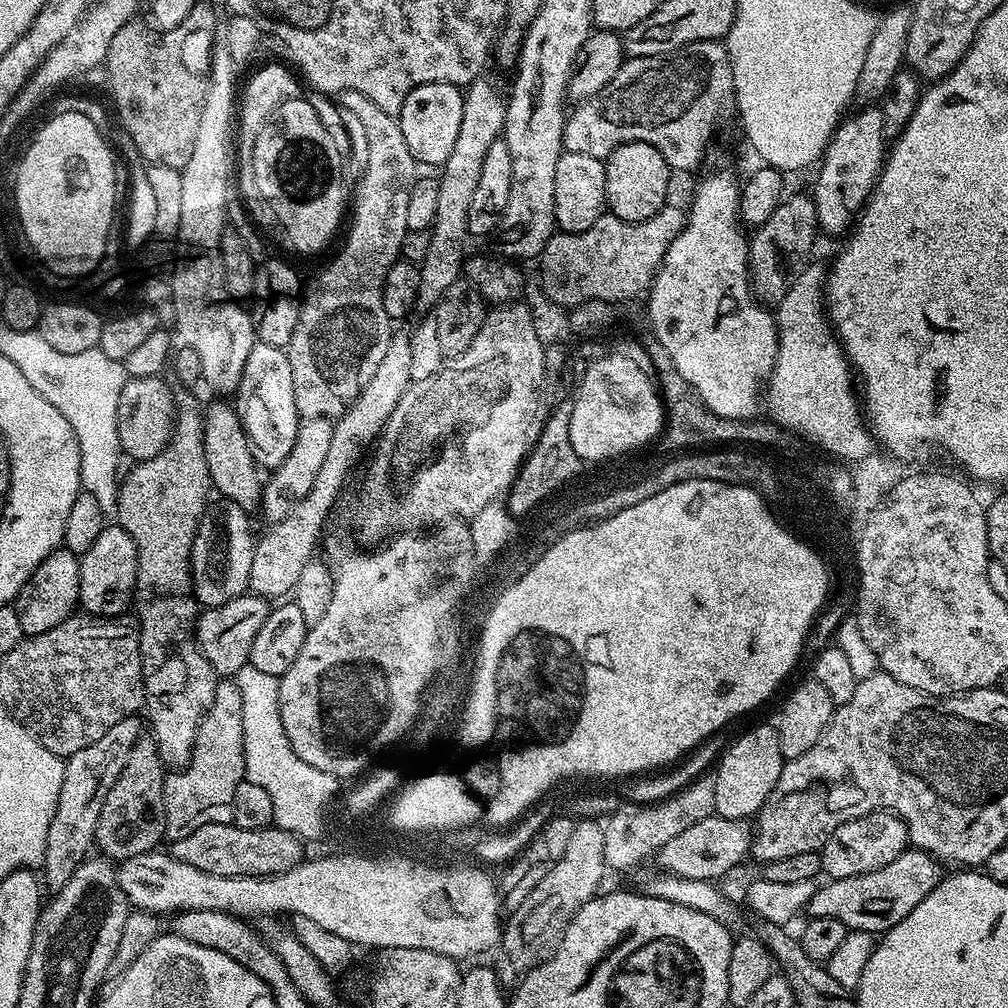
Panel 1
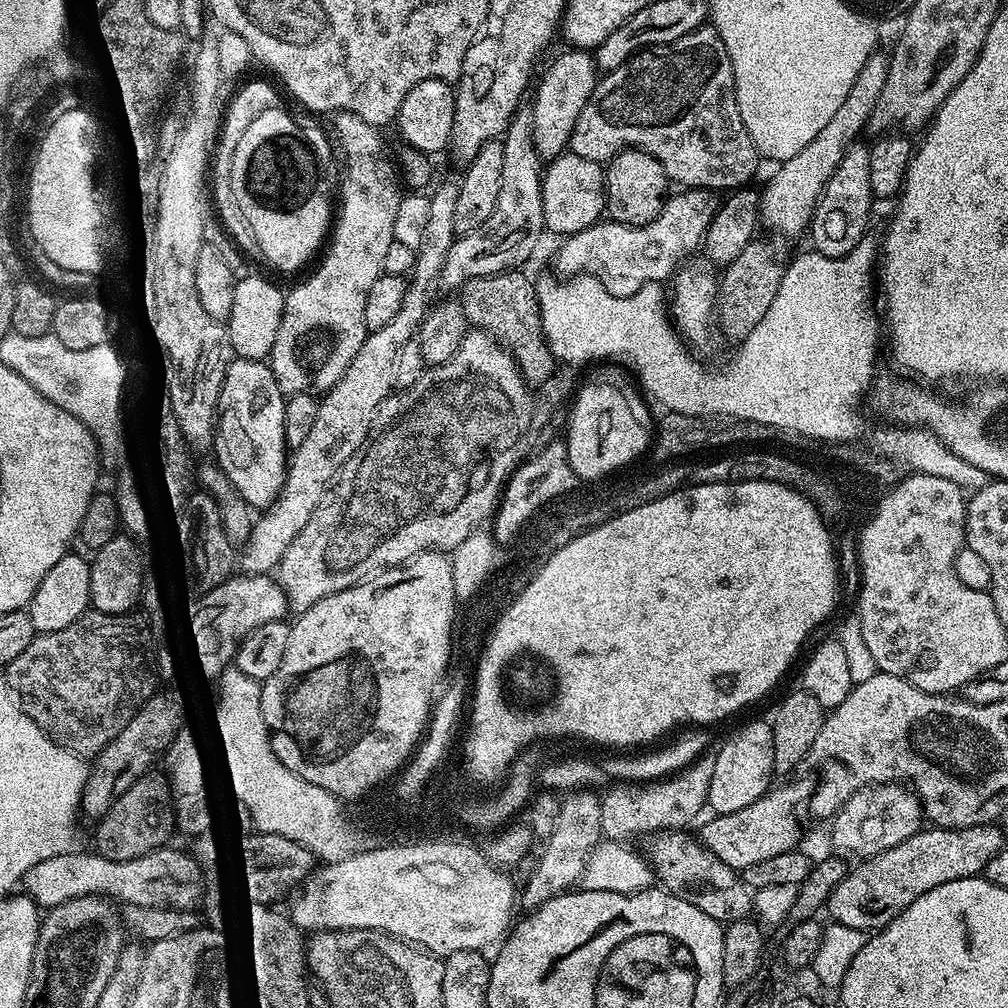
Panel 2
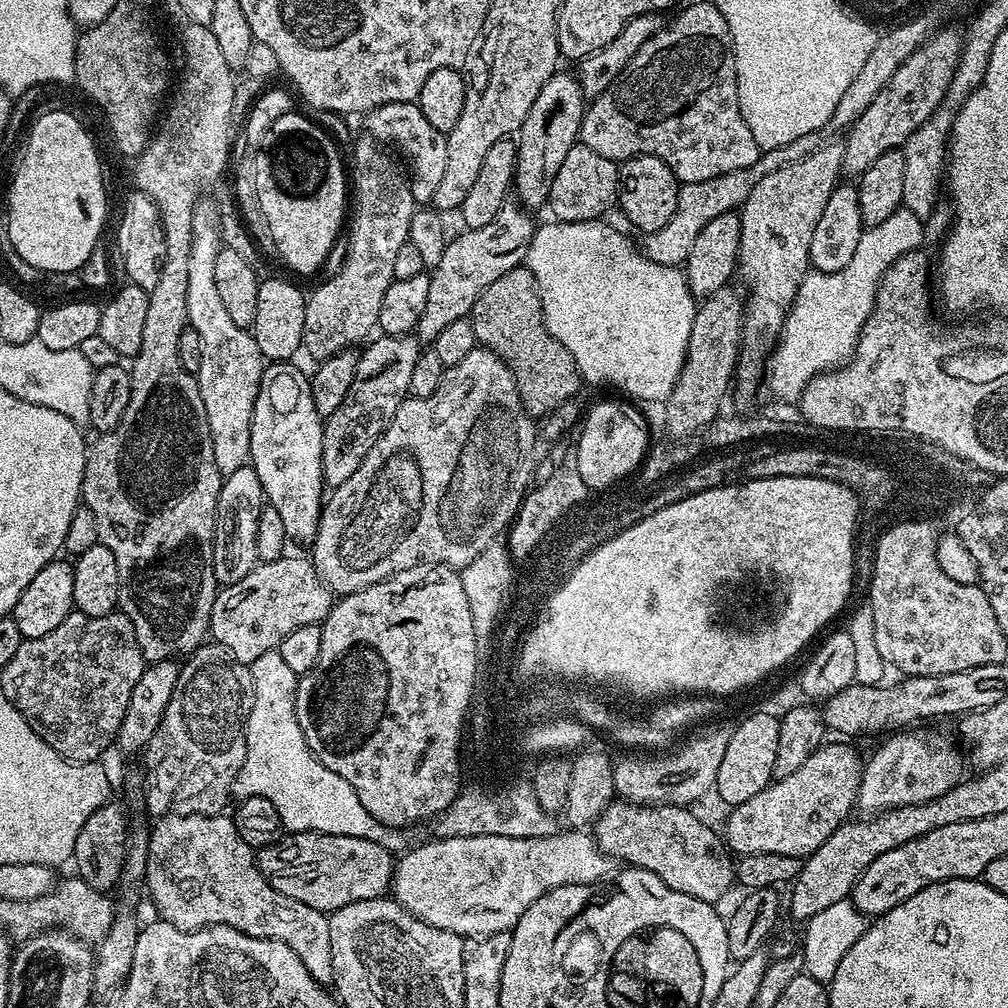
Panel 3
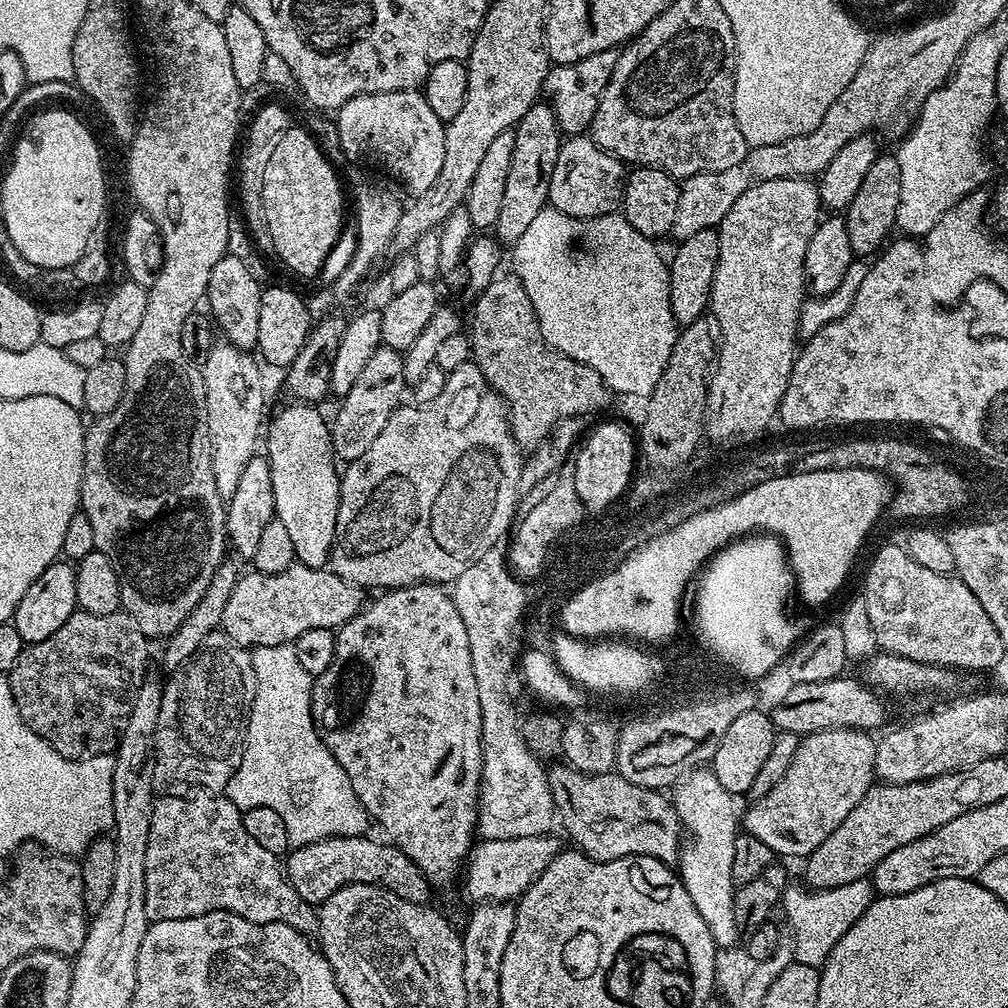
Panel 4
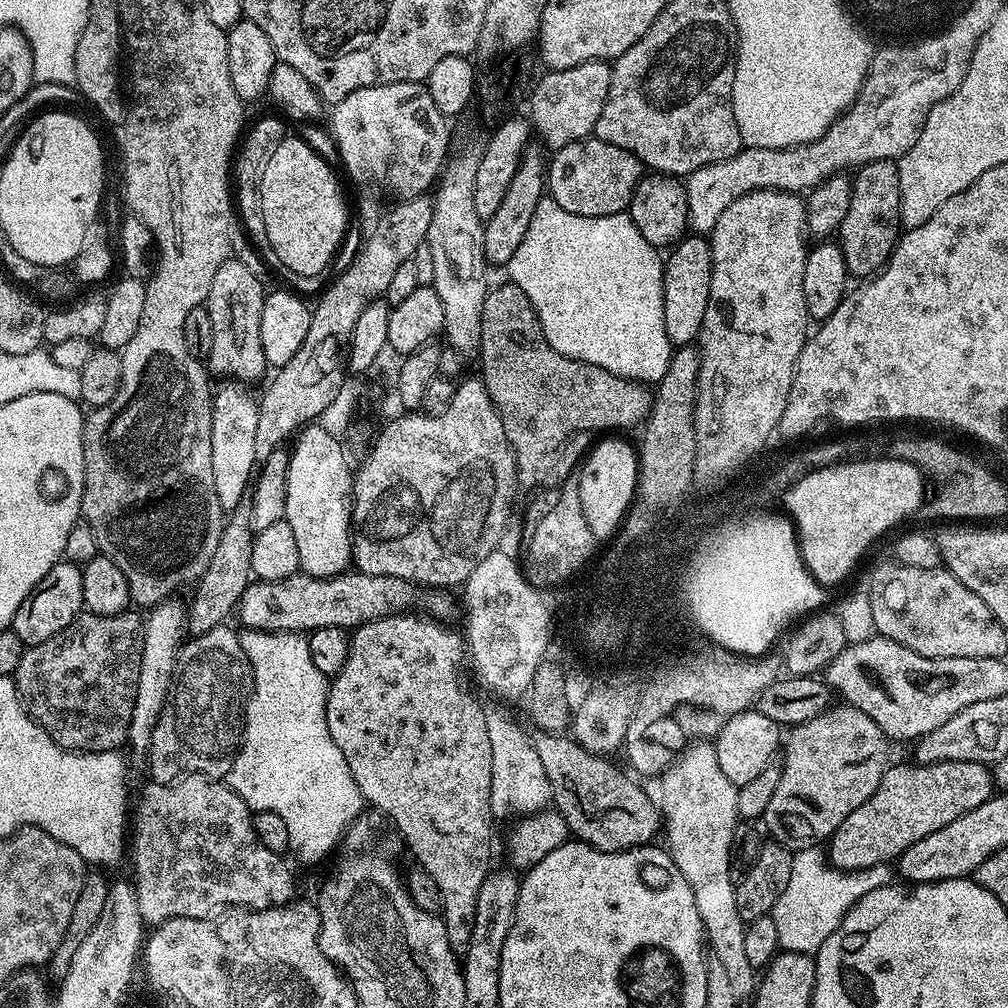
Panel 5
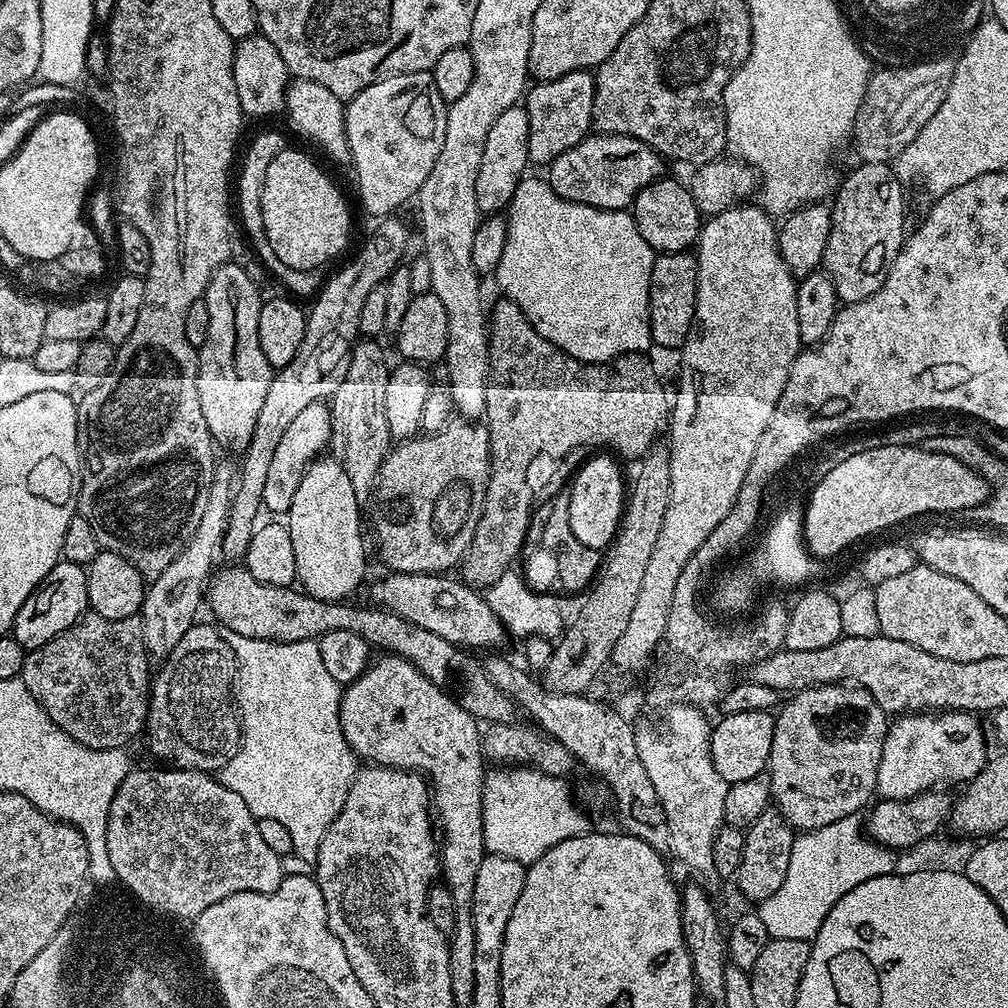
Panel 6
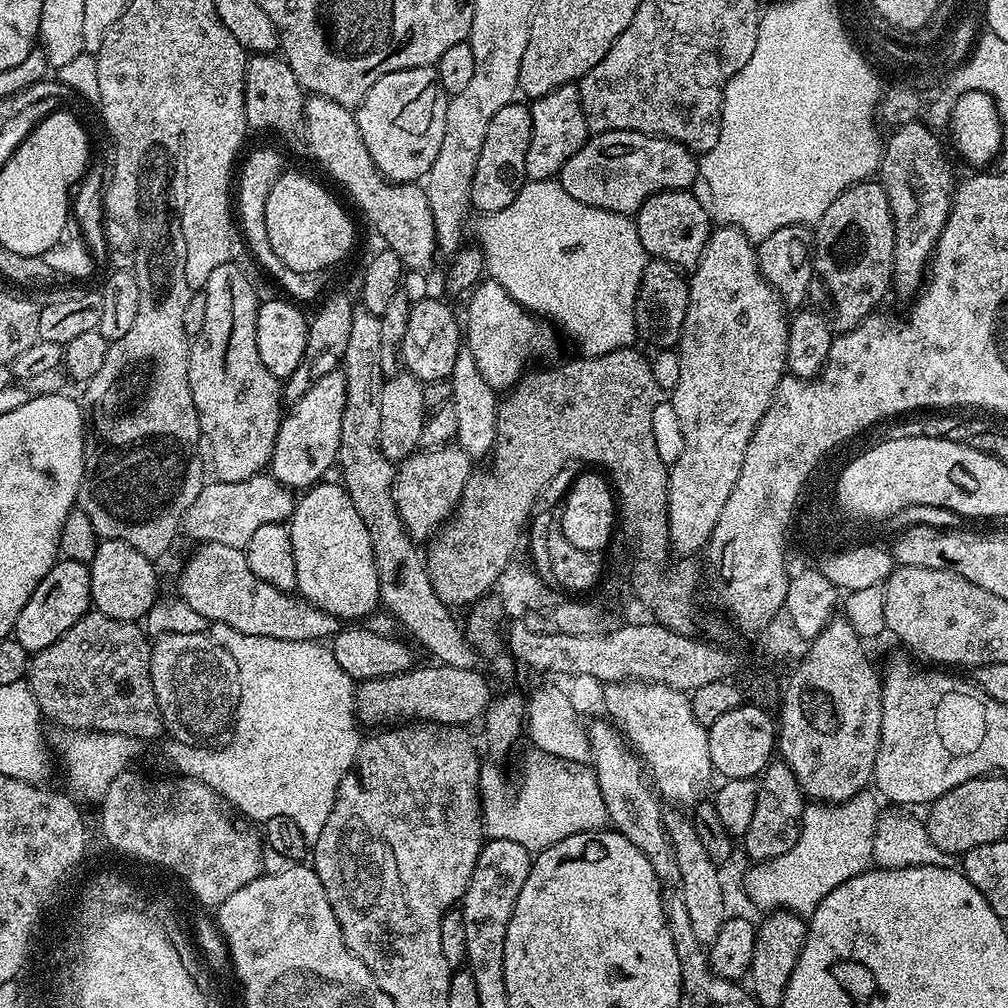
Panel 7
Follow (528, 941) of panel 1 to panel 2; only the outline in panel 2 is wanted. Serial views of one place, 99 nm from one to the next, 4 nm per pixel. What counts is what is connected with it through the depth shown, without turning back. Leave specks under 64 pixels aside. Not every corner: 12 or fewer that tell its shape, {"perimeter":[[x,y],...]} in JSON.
{"perimeter":[[592,790],[563,801],[532,880],[538,901],[575,889],[604,836]]}

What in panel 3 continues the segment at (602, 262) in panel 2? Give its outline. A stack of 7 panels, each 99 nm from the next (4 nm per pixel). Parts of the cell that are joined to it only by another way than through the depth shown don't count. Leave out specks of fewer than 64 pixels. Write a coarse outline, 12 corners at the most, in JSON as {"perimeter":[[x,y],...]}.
{"perimeter":[[820,132],[761,151],[758,162],[681,184],[674,218],[642,251],[680,266],[702,226],[735,212],[750,190],[820,148]]}

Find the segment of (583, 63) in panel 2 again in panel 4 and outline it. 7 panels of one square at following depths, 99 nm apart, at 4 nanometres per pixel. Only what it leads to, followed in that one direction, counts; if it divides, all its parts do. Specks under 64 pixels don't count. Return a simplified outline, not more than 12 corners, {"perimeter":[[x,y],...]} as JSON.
{"perimeter":[[552,105],[516,123],[494,236],[511,246],[548,204],[562,133]]}

